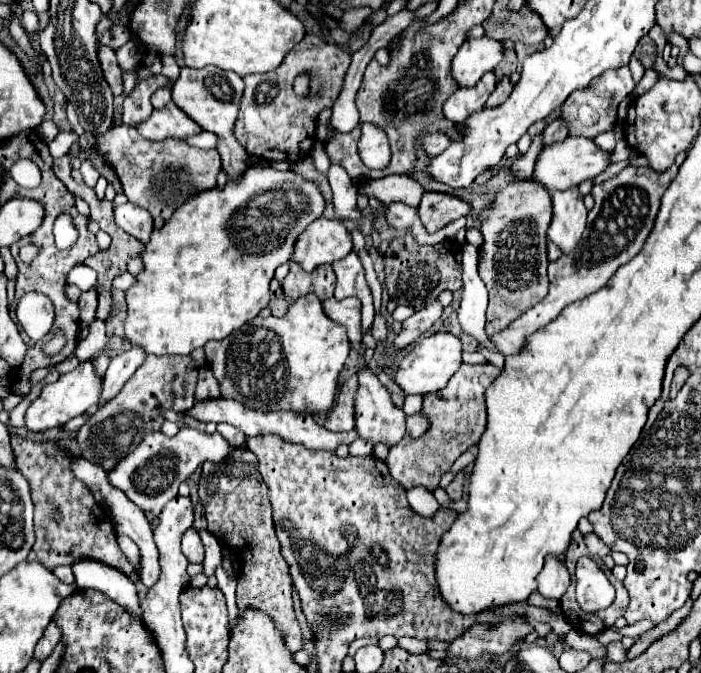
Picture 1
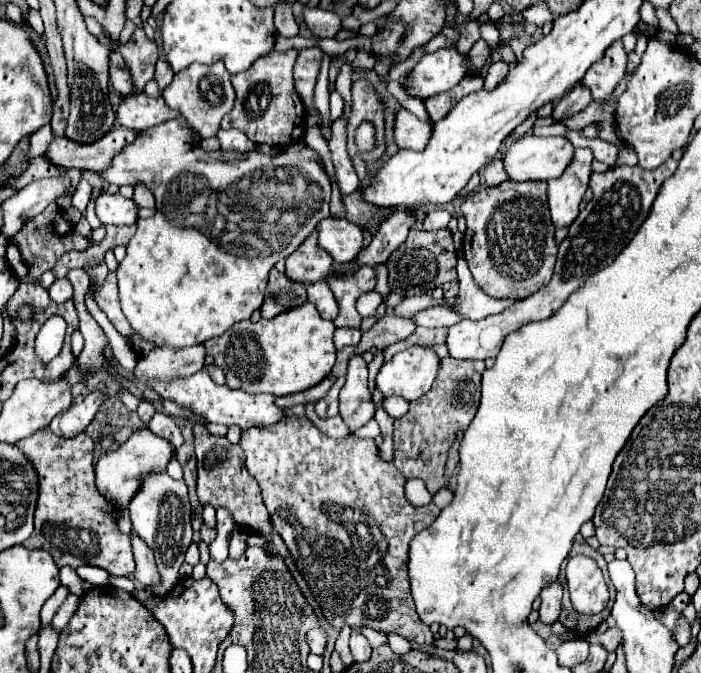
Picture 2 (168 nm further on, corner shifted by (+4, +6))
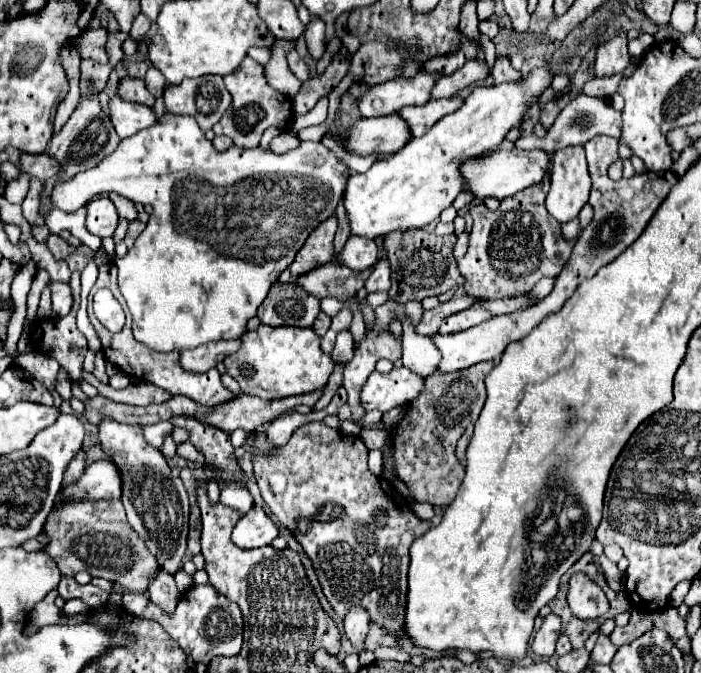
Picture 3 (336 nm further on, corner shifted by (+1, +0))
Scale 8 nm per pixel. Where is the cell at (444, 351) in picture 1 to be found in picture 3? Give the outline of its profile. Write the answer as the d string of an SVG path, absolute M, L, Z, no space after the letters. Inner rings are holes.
M393 367L391 373L373 371L363 385L361 403L367 411L379 409L385 413L393 407L401 407L417 399L423 385L425 377L413 373L407 367Z

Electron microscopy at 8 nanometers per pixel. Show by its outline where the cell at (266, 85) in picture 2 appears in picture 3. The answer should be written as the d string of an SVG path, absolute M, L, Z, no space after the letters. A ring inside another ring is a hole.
M251 57L243 59L241 67L235 73L225 75L225 85L233 95L233 103L225 111L221 121L213 127L215 135L231 137L237 147L253 149L253 147L259 147L261 135L267 127L279 127L281 131L289 131L289 125L293 121L293 101L291 97L279 93L267 83L265 67L261 63L257 63Z

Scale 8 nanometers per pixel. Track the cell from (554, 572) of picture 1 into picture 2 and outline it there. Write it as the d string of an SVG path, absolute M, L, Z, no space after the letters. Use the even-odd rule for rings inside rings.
M556 583L556 585L546 587L546 589L540 593L540 599L542 599L542 605L540 605L540 609L538 609L540 621L542 621L544 625L554 625L554 623L558 621L558 615L560 615L562 585Z

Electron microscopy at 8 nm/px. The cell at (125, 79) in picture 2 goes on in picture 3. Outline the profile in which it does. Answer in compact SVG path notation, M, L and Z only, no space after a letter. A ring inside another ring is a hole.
M123 77L117 85L117 95L125 101L137 101L143 105L153 107L155 97L151 97L151 93L145 87L143 79L135 79L135 77Z

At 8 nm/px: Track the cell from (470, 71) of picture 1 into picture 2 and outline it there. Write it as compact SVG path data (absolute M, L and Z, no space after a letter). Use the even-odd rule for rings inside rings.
M454 47L440 49L424 55L408 71L402 89L408 97L424 101L452 89L462 77L466 77L466 69L470 69L470 65L466 65L466 57L454 53Z

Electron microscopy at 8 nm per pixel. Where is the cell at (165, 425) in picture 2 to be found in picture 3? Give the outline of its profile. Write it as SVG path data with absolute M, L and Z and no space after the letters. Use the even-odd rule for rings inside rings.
M179 443L177 445L177 455L185 457L185 459L189 459L193 463L201 463L203 465L203 455L193 445L189 445L189 443Z

